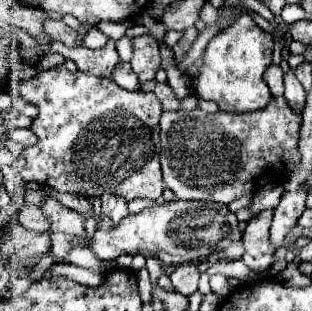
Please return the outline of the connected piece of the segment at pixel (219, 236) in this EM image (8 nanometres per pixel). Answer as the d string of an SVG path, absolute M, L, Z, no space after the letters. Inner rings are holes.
M173 200L173 202L163 202L159 206L147 208L139 214L131 214L127 216L127 220L123 220L115 228L111 226L109 218L101 216L101 224L99 224L99 230L95 232L93 244L89 244L87 240L81 240L81 242L75 242L75 246L89 246L93 254L101 260L115 260L121 254L129 254L129 256L141 254L145 258L157 258L165 266L179 266L183 262L207 258L209 250L215 252L217 246L225 248L227 244L239 242L239 240L241 240L239 220L225 204ZM219 224L223 224L221 230L219 230Z

